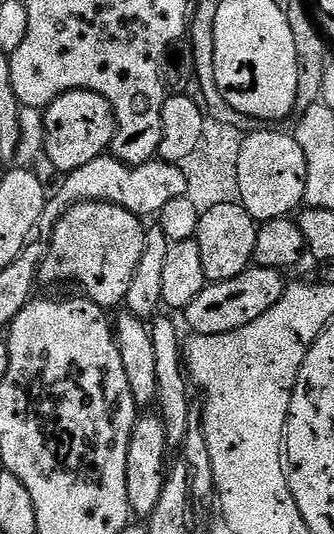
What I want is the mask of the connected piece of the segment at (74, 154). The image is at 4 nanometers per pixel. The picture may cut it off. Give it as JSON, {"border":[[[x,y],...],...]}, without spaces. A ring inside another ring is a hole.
{"border":[[[71,89],[70,92],[61,93],[60,96],[53,98],[47,105],[50,106],[45,107],[45,117],[43,119],[44,157],[45,160],[50,160],[59,169],[59,174],[65,175],[76,171],[76,167],[84,167],[84,163],[89,163],[91,159],[103,156],[109,150],[111,143],[114,141],[116,126],[114,124],[114,112],[108,103],[108,99],[104,99],[92,91]]]}

